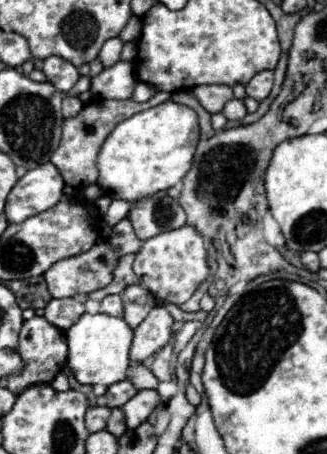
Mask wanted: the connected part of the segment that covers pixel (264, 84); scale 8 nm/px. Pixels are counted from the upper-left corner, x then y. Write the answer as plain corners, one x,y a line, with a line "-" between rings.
263,70
263,72
257,72
247,84
247,96
255,98
257,102
265,100
271,92
271,86
273,86
273,70

